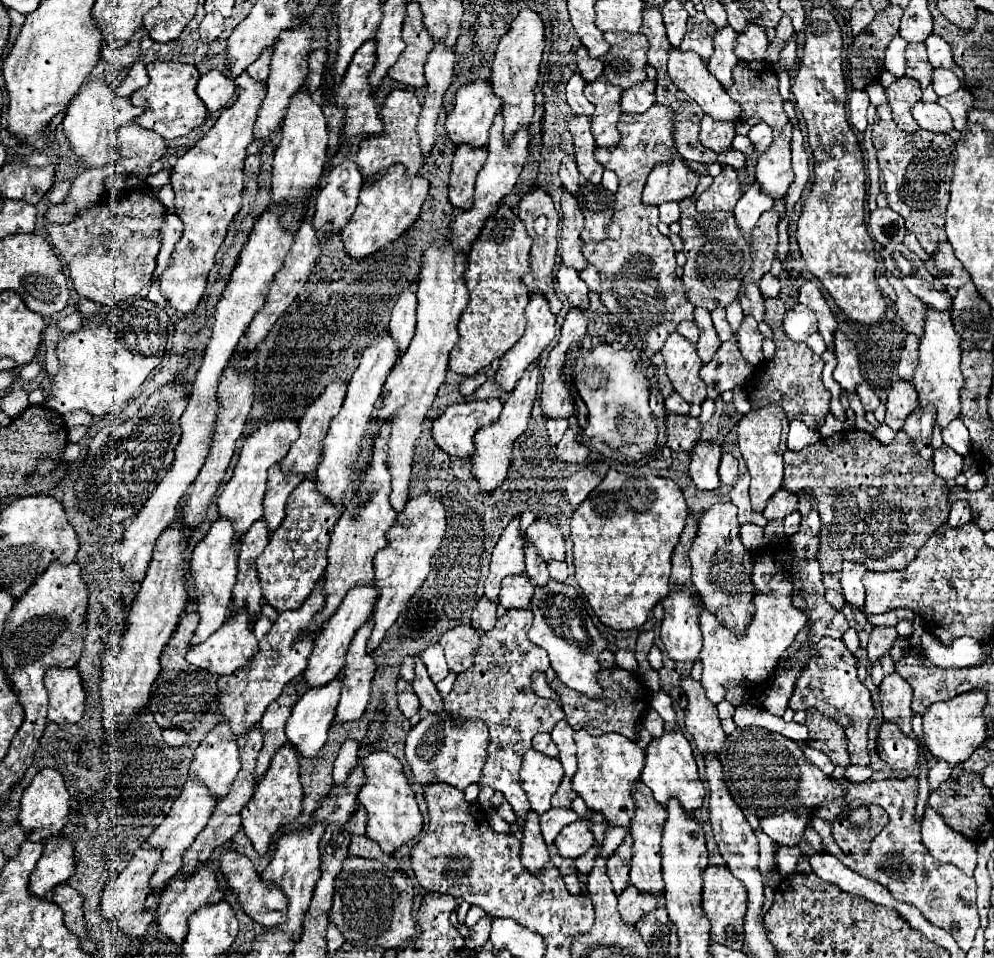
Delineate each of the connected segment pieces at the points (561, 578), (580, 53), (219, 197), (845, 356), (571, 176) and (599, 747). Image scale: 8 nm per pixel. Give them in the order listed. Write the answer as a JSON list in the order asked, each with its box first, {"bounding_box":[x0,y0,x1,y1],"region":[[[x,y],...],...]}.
[{"bounding_box":[547,562,567,582],"region":[[[549,562],[547,564],[547,568],[549,568],[549,574],[551,574],[551,578],[553,580],[557,580],[557,582],[565,582],[567,580],[567,564],[565,562]]]},{"bounding_box":[577,48,603,82],"region":[[[585,48],[577,50],[577,68],[579,74],[585,78],[585,82],[593,82],[597,76],[603,74],[603,60],[591,58]]]},{"bounding_box":[161,72,265,314],"region":[[[243,72],[235,78],[235,86],[235,102],[221,110],[215,126],[177,160],[171,172],[175,208],[185,228],[171,254],[171,266],[161,274],[161,292],[173,308],[185,314],[197,308],[207,288],[207,274],[215,264],[215,254],[243,202],[243,162],[247,158],[247,146],[253,142],[259,106],[265,100],[265,82],[257,82]]]},{"bounding_box":[833,332,863,392],"region":[[[835,332],[835,356],[837,356],[837,368],[833,372],[833,378],[841,384],[841,388],[855,392],[857,384],[863,382],[861,366],[853,342],[843,332]]]},{"bounding_box":[559,156,579,196],"region":[[[573,156],[563,158],[563,164],[559,168],[559,178],[561,178],[565,190],[569,190],[573,196],[579,192],[579,170],[577,170]]]},{"bounding_box":[573,730,645,826],"region":[[[587,730],[575,732],[579,770],[573,776],[573,790],[587,802],[587,808],[601,812],[611,826],[629,826],[633,818],[633,790],[643,770],[645,752],[629,738],[621,734],[591,736]]]}]

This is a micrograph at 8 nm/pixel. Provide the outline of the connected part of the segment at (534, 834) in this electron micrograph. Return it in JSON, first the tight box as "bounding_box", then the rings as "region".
{"bounding_box":[521,812,551,874],"region":[[[531,812],[525,818],[525,828],[523,828],[523,850],[521,850],[521,862],[531,874],[539,874],[541,868],[545,868],[547,862],[551,862],[547,844],[541,836],[539,828],[539,814]]]}

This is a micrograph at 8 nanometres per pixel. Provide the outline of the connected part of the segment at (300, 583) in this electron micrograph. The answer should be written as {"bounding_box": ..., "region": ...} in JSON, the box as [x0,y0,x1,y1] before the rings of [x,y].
{"bounding_box":[257,478,341,612],"region":[[[307,478],[303,480],[289,496],[287,500],[287,510],[285,510],[285,518],[281,522],[281,526],[269,536],[269,544],[265,548],[265,552],[257,558],[257,574],[259,574],[259,582],[263,588],[263,598],[267,604],[271,604],[275,610],[283,612],[283,610],[297,610],[301,606],[301,602],[311,594],[319,574],[323,574],[325,566],[327,566],[327,546],[329,546],[329,538],[333,532],[335,522],[341,516],[341,510],[335,508],[327,498],[323,498],[317,488],[315,488],[315,480]]]}

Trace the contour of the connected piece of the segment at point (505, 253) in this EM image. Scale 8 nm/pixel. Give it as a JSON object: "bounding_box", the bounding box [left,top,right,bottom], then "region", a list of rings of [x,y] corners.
{"bounding_box":[449,214,531,376],"region":[[[517,214],[503,218],[491,216],[485,220],[483,230],[467,256],[469,268],[465,280],[469,288],[469,306],[459,320],[459,342],[451,350],[449,370],[461,376],[473,376],[495,358],[501,358],[523,336],[523,308],[529,302],[523,274],[529,270],[529,248],[531,238]]]}

